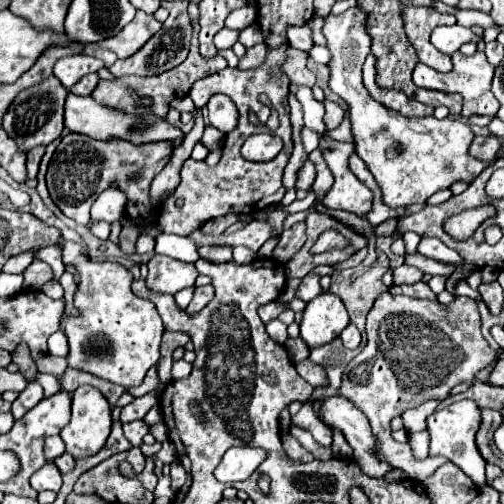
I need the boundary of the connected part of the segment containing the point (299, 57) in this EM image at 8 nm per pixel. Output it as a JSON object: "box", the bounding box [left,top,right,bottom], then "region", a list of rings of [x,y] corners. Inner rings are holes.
{"box":[285,47,317,87],"region":[[[289,47],[287,49],[287,61],[285,61],[285,73],[289,75],[293,85],[309,85],[313,87],[317,81],[317,75],[307,69],[307,57],[303,51]]]}

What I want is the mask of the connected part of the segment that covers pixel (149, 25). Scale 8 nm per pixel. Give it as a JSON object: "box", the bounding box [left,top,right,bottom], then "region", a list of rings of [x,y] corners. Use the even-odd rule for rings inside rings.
{"box":[99,11,161,59],"region":[[[137,11],[135,19],[119,35],[109,37],[109,39],[101,41],[99,45],[103,49],[113,51],[119,59],[127,59],[133,53],[137,53],[159,29],[161,29],[161,23],[153,15]]]}

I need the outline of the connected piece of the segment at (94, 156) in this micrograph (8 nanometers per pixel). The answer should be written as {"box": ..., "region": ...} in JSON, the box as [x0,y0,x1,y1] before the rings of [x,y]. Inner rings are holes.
{"box":[47,133,173,227],"region":[[[69,133],[61,139],[53,161],[49,163],[47,169],[47,189],[55,205],[67,215],[69,219],[87,225],[89,223],[89,209],[93,201],[97,199],[99,193],[109,189],[109,185],[117,183],[117,189],[125,193],[127,203],[125,203],[125,215],[141,225],[149,227],[155,223],[159,215],[159,207],[169,197],[169,193],[161,195],[159,203],[151,203],[149,197],[149,185],[153,177],[169,163],[173,155],[173,143],[171,141],[161,141],[161,143],[147,143],[147,145],[129,145],[127,141],[121,139],[111,139],[111,141],[95,141],[85,135]]]}

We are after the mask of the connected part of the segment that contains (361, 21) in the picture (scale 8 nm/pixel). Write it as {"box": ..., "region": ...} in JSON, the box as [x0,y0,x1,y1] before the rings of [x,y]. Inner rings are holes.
{"box":[323,7,491,207],"region":[[[361,7],[347,9],[339,15],[329,13],[327,17],[323,17],[323,21],[325,21],[323,35],[327,39],[327,49],[333,53],[333,61],[329,63],[329,69],[331,69],[329,87],[335,95],[339,95],[347,103],[355,151],[367,163],[369,171],[373,173],[375,181],[379,183],[387,207],[389,205],[391,207],[407,207],[413,203],[425,203],[433,193],[437,193],[441,189],[449,189],[457,181],[471,183],[477,175],[481,175],[481,171],[485,167],[491,165],[491,163],[477,161],[469,153],[469,145],[473,141],[473,131],[469,129],[469,125],[465,125],[457,119],[441,119],[439,121],[435,117],[405,117],[405,115],[377,103],[367,93],[367,89],[361,81],[361,67],[363,67],[365,57],[371,53],[371,37],[367,33],[367,13]]]}

